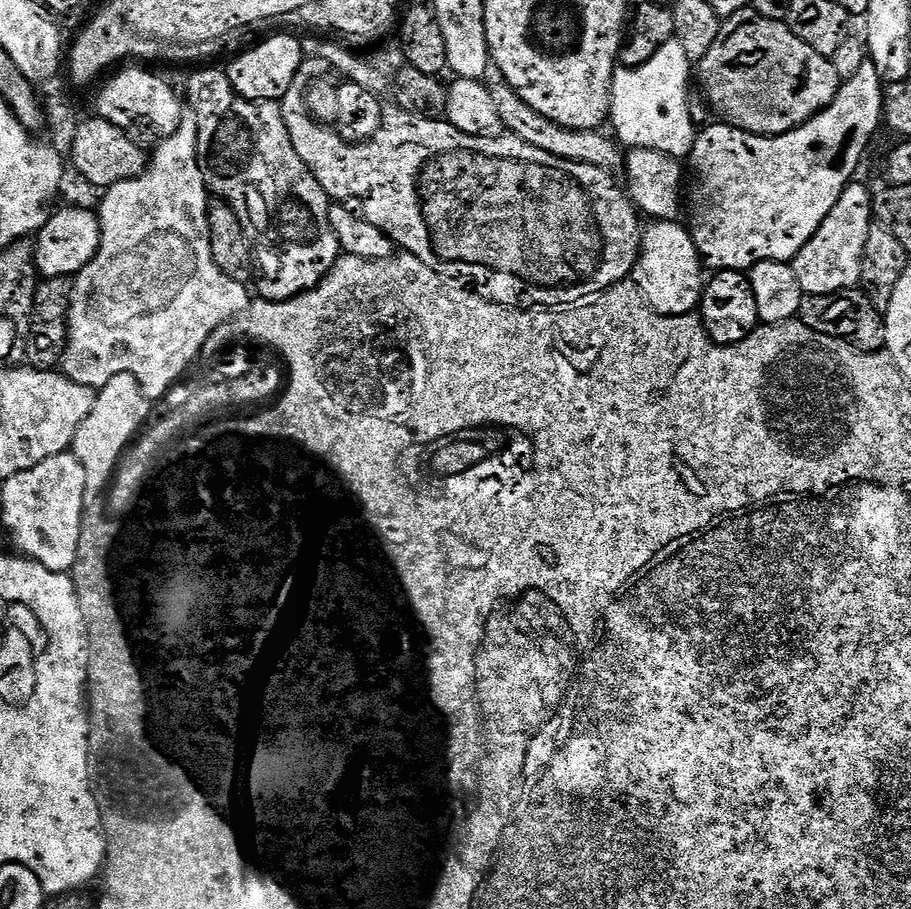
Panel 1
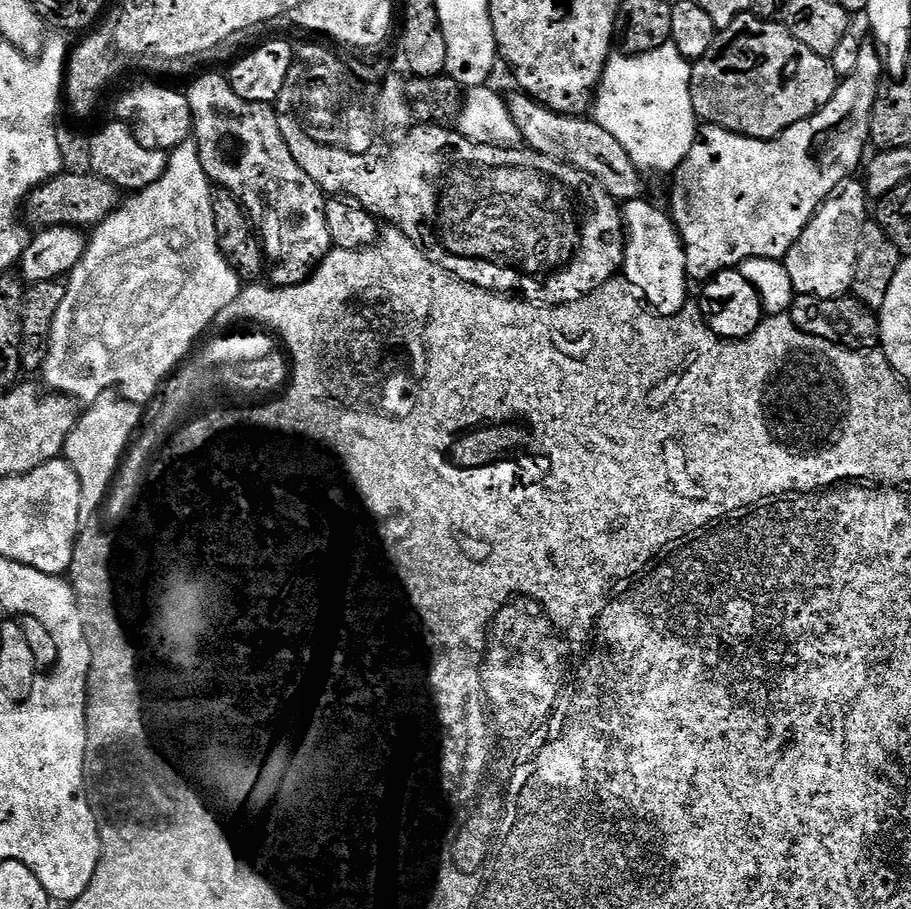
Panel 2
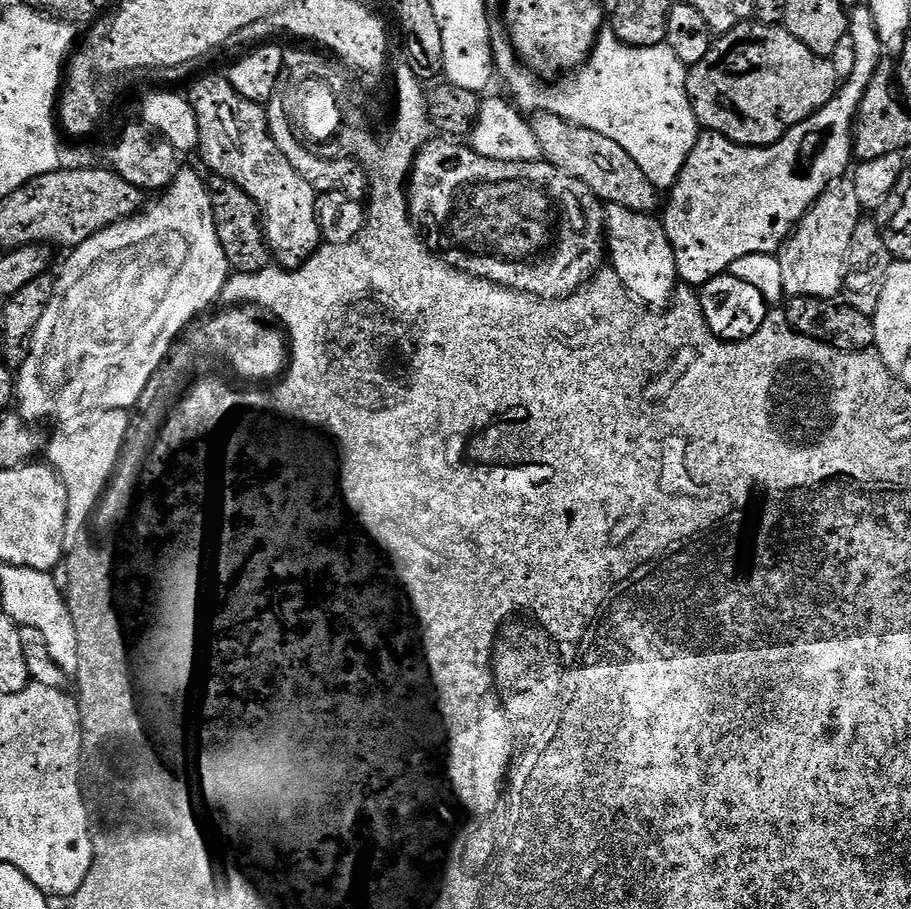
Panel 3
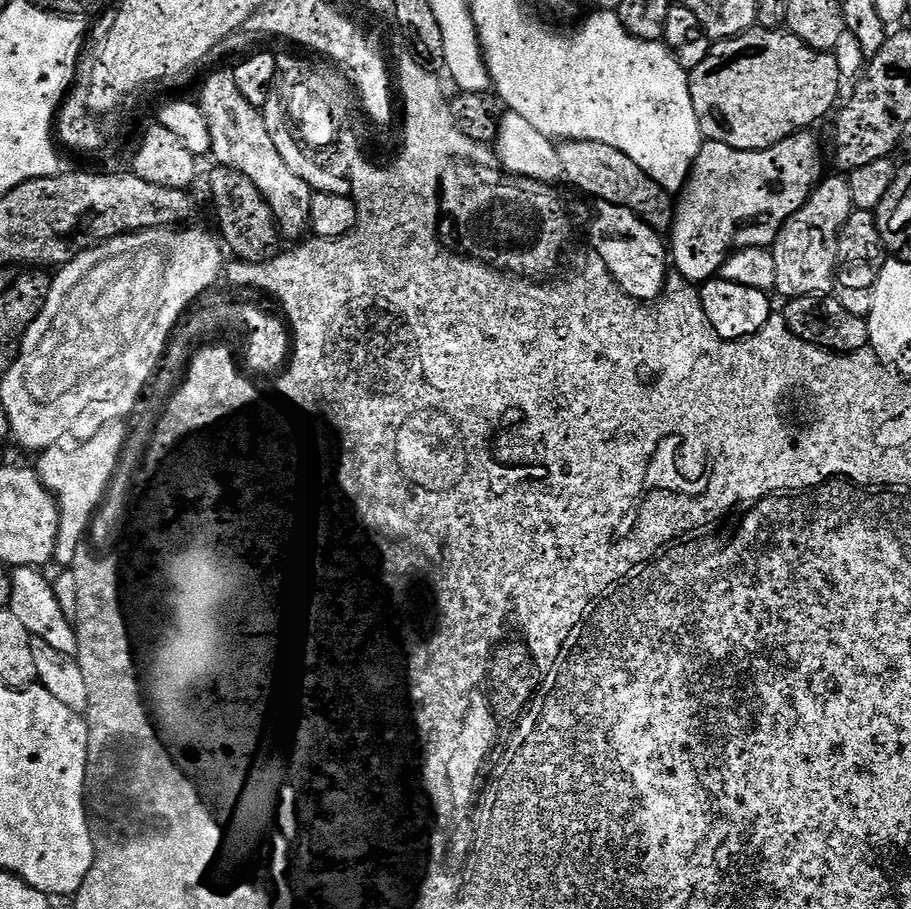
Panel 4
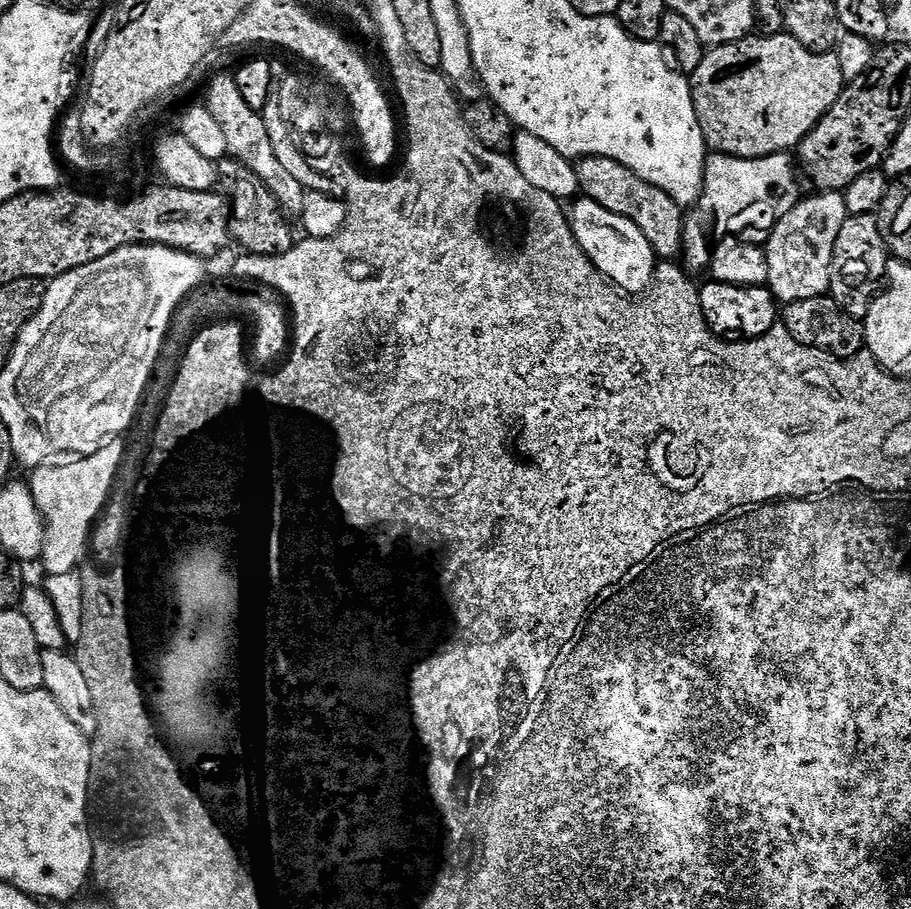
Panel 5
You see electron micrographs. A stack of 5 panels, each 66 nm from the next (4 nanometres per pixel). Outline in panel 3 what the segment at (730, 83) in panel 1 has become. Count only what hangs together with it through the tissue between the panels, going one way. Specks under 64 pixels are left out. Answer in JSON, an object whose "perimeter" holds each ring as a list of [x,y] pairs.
{"perimeter":[[[745,22],[734,26],[734,30],[713,39],[712,49],[702,62],[688,68],[688,97],[697,125],[745,148],[767,148],[769,144],[778,143],[794,125],[830,103],[837,87],[838,77],[831,59],[806,50],[798,38],[775,24]]]}

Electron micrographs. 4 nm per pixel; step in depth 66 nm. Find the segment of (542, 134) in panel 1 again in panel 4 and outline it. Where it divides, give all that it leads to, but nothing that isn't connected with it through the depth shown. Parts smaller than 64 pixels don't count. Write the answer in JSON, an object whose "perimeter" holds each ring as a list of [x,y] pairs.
{"perimeter":[[[565,140],[558,147],[558,159],[562,162],[564,180],[572,183],[580,192],[593,196],[593,201],[602,204],[622,206],[633,212],[642,222],[661,234],[667,233],[672,226],[674,211],[673,193],[667,192],[642,166],[630,162],[626,154],[614,150],[612,146],[602,146],[600,142],[582,142],[581,140]]]}

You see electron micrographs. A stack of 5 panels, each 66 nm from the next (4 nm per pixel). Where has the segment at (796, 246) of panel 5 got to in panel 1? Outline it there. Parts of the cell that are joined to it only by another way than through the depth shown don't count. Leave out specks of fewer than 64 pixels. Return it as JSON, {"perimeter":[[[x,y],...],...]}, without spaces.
{"perimeter":[[[853,182],[845,188],[834,210],[826,214],[826,222],[818,226],[814,238],[798,250],[791,266],[798,278],[798,286],[805,296],[834,294],[847,288],[857,287],[862,274],[862,258],[866,250],[866,238],[874,227],[874,196],[864,184]]]}

